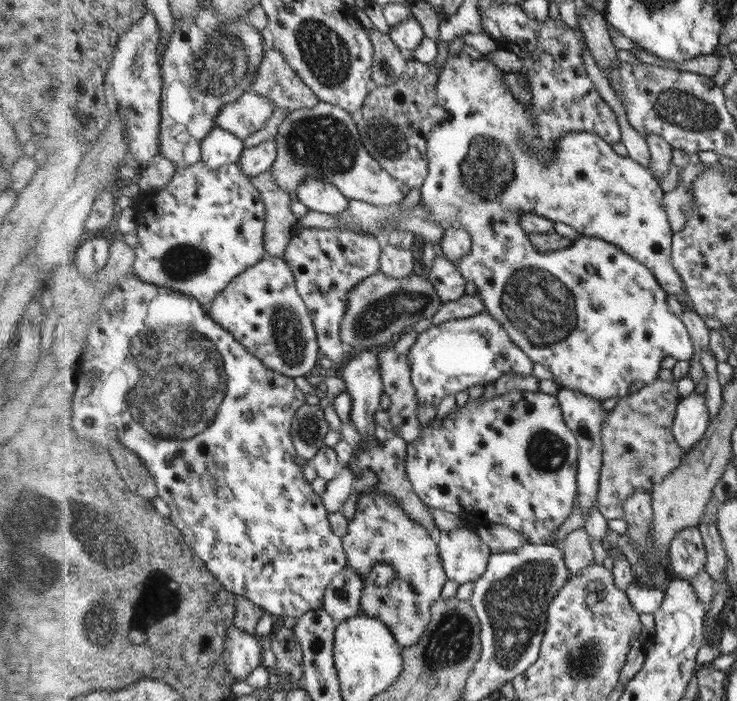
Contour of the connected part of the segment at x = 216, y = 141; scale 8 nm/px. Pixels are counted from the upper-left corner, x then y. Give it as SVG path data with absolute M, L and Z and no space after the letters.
M218 126L204 140L203 160L212 169L220 169L227 164L239 163L246 150L244 139Z

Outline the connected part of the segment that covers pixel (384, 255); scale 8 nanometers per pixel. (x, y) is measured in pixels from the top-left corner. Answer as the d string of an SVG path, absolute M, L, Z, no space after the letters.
M383 244L379 258L380 271L394 278L410 276L416 269L416 256L411 249L395 245Z

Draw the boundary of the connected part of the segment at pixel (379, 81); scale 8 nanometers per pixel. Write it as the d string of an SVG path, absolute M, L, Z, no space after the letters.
M376 28L369 32L374 44L374 60L372 60L374 87L388 86L401 80L410 59L388 35L382 34Z

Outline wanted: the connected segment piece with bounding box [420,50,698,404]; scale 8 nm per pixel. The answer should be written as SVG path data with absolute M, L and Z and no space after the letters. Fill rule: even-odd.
M460 50L458 54L448 54L444 69L437 80L437 103L443 108L446 116L432 127L427 137L427 155L430 157L430 174L424 180L420 188L421 201L424 207L428 207L428 221L434 221L443 228L458 226L464 228L471 235L471 251L456 261L456 270L462 273L464 280L472 282L476 286L477 296L486 304L486 310L510 334L510 337L531 359L548 366L554 378L560 380L561 388L575 389L584 396L592 396L600 402L613 403L617 399L626 398L632 392L642 386L650 386L658 379L660 364L664 358L672 356L678 361L688 361L698 350L691 339L687 325L682 317L670 312L667 295L674 295L686 302L689 293L684 284L679 270L671 258L671 243L674 239L674 230L671 229L670 218L667 216L666 207L663 204L664 191L650 168L636 164L630 157L620 156L603 137L591 132L568 132L563 139L556 144L556 151L550 160L544 160L538 156L538 152L532 146L532 137L536 135L536 118L532 108L520 103L507 90L502 83L503 70L488 60L487 57L478 60L472 59ZM523 212L533 212L552 220L552 222L564 222L572 228L576 228L579 236L572 240L572 244L564 250L556 250L548 253L538 252L531 247L528 233L522 228L521 216Z

